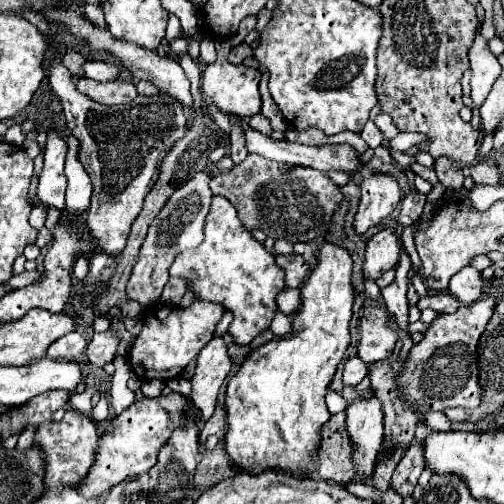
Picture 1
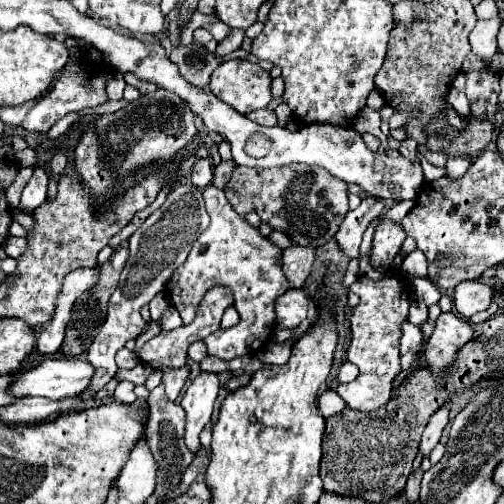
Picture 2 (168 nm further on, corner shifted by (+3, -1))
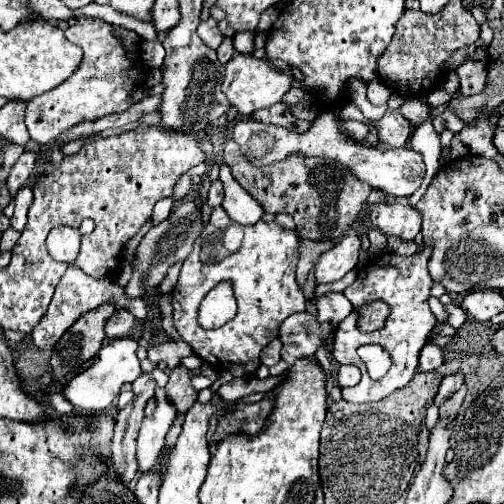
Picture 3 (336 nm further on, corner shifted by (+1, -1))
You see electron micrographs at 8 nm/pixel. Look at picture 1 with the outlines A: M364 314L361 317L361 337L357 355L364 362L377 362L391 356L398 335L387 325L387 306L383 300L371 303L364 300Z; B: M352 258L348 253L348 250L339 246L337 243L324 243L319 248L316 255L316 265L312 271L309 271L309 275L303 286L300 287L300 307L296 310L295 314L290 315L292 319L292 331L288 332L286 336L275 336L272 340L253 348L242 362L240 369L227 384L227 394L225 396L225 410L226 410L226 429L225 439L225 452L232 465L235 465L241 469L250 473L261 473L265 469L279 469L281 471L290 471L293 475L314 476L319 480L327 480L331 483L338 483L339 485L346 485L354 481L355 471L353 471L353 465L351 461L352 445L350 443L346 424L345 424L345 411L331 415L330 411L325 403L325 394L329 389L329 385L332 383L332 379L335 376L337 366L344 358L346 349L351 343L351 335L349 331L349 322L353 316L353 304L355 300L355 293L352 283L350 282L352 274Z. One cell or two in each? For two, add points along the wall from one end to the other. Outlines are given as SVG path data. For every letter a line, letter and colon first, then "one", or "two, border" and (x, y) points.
A: one
B: two, border (330, 414), (329, 418), (320, 428), (319, 443), (314, 451), (316, 457), (315, 475)

